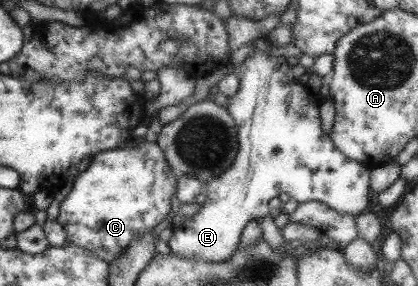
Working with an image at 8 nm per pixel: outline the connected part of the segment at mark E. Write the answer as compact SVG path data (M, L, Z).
M261 35L261 37L253 39L252 42L254 46L253 51L246 56L242 64L234 71L237 79L239 79L239 89L233 96L228 97L227 107L225 108L236 128L238 151L236 152L235 159L233 159L233 165L229 166L229 168L225 168L225 170L214 177L214 179L209 179L202 183L202 189L206 198L201 208L199 208L191 218L177 215L174 224L171 225L172 235L167 241L167 245L169 246L170 252L179 258L201 259L209 263L220 263L228 259L236 251L239 245L239 235L241 235L243 227L247 225L247 221L260 220L263 216L267 215L267 202L269 199L277 197L280 193L287 194L289 199L291 198L293 201L297 201L298 204L308 201L317 201L333 209L333 211L341 213L341 215L353 215L355 217L361 214L368 204L373 201L373 194L371 192L371 171L366 166L360 165L360 162L353 162L351 159L348 159L332 145L331 139L324 133L323 127L319 125L320 115L317 115L317 109L320 109L319 105L309 105L309 97L311 97L311 95L305 91L305 87L297 87L297 85L295 85L295 79L291 74L291 66L287 65L285 57L276 57L270 54L272 43L269 43L267 35Z

